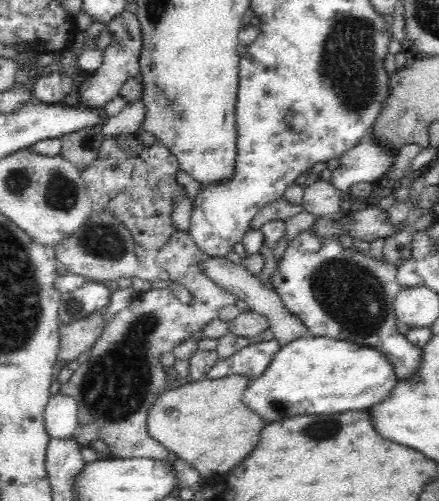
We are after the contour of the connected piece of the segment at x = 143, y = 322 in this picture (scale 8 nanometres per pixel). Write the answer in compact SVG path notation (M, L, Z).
M174 230L169 240L162 246L157 256L157 267L168 274L171 283L189 290L189 300L178 300L170 288L150 289L135 296L119 314L113 316L104 332L95 340L88 359L80 364L79 370L74 370L65 383L59 384L59 394L69 396L77 403L77 427L95 425L97 439L107 444L112 452L111 458L151 457L160 461L174 463L175 453L165 449L161 443L149 436L147 432L147 414L155 400L166 391L165 372L159 364L159 356L163 352L173 350L181 342L190 338L193 333L201 331L205 324L219 317L219 310L224 306L235 304L239 299L214 284L207 275L203 275L201 264L207 255L193 244L193 239L187 231Z

